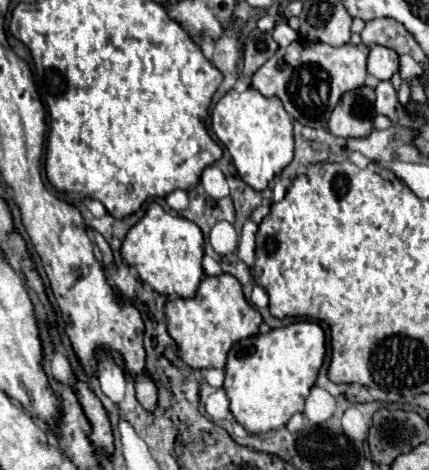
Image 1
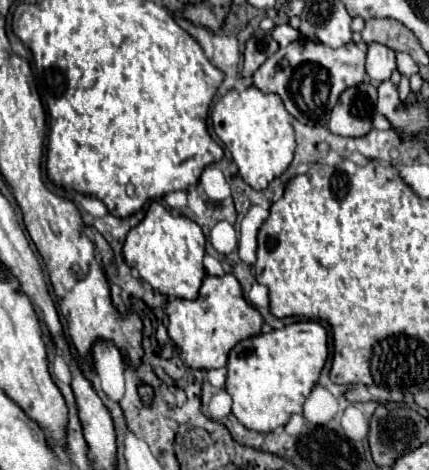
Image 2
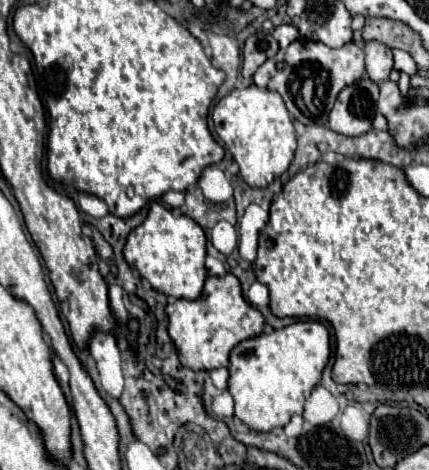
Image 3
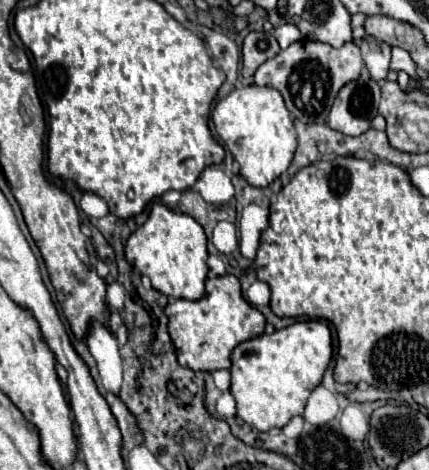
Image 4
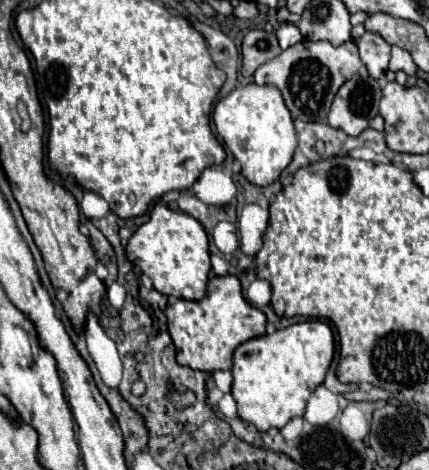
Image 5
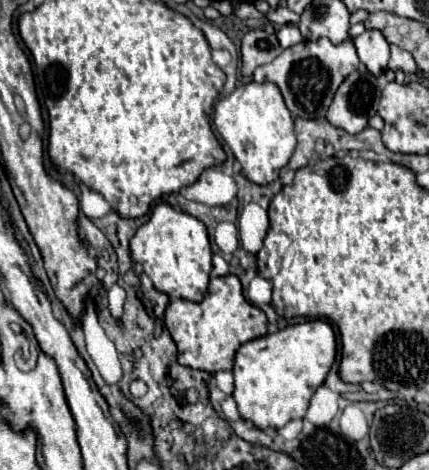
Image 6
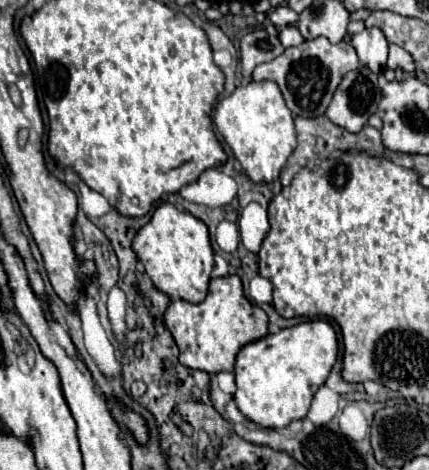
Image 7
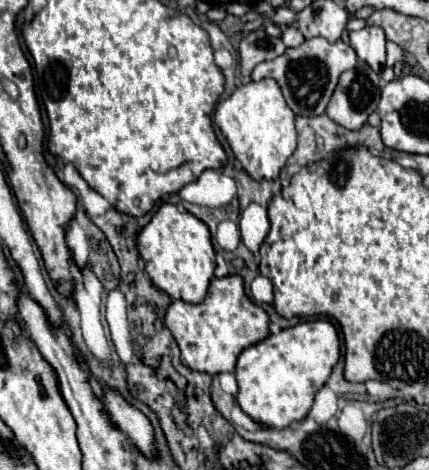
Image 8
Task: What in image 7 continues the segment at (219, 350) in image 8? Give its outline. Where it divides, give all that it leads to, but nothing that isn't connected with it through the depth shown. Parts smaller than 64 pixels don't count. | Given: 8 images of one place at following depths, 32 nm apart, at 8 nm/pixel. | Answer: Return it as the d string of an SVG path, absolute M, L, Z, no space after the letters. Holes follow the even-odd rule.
M238 276L212 278L208 296L200 304L174 300L164 314L164 322L180 348L180 362L208 374L232 372L240 348L268 334L266 312L244 298L242 280Z

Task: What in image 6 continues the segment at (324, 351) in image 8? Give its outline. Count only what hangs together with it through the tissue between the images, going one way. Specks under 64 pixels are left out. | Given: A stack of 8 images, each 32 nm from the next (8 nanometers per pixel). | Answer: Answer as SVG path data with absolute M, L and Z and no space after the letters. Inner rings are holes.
M308 320L302 324L294 324L278 330L276 334L266 334L262 338L250 340L242 344L236 352L234 360L234 400L238 404L238 412L246 422L252 422L256 428L282 428L294 418L304 418L308 410L308 402L318 386L324 384L328 370L336 360L336 336L328 322L324 320Z

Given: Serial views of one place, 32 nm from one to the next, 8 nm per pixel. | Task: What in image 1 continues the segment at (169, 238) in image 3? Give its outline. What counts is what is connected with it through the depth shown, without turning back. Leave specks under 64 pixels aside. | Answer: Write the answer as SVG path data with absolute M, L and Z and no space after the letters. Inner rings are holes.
M152 202L144 218L130 228L122 242L122 258L128 266L138 270L142 282L150 284L156 292L164 296L192 298L202 282L202 256L204 256L204 236L202 230L184 216L174 216L166 212L158 202Z

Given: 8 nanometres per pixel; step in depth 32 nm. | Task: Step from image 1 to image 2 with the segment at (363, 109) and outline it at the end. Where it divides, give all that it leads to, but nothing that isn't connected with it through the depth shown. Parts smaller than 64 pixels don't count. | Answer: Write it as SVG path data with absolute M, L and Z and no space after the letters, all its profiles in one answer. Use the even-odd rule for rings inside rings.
M362 82L346 88L330 114L328 128L340 136L364 136L372 130L376 112L376 86Z

